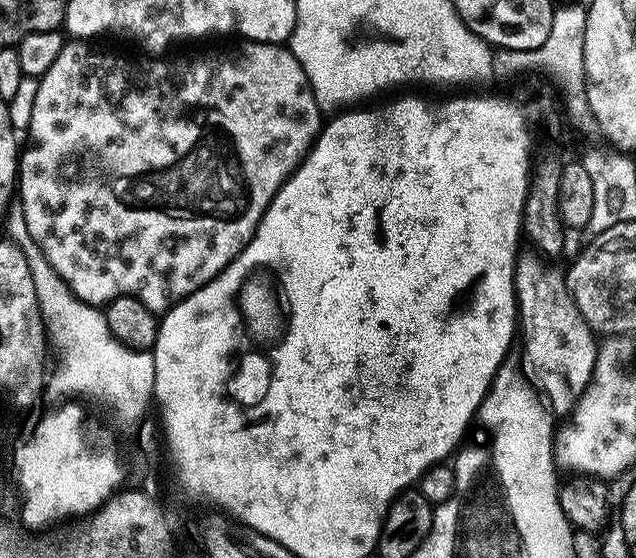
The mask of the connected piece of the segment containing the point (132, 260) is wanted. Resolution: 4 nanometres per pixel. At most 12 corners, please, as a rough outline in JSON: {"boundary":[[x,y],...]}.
{"boundary":[[65,42],[18,159],[82,302],[169,311],[311,151],[294,53]]}

